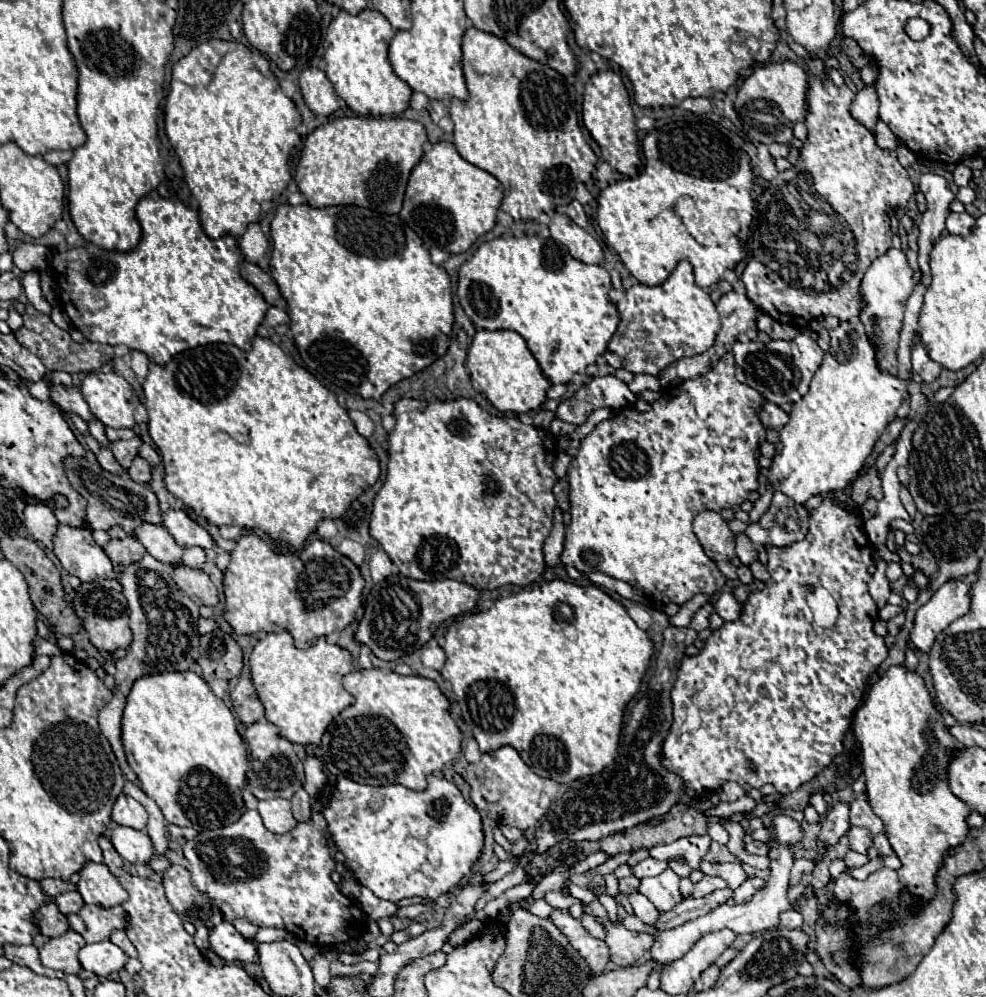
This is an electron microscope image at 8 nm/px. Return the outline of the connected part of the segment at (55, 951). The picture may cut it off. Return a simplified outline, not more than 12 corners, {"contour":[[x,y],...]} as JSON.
{"contour":[[68,930],[40,948],[44,966],[78,974],[78,950],[86,942]]}

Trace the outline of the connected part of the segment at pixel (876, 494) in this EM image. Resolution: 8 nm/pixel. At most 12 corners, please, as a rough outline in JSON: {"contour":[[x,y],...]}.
{"contour":[[876,466],[852,482],[852,500],[882,500],[882,478]]}

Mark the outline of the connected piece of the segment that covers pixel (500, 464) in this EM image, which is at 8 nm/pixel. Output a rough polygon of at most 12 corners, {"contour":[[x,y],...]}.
{"contour":[[402,398],[370,536],[476,590],[546,568],[538,428]]}

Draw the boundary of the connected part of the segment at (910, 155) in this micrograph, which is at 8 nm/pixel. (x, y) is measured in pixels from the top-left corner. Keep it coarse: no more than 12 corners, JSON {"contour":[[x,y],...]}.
{"contour":[[896,146],[894,152],[904,168],[916,160],[916,154],[906,146]]}

